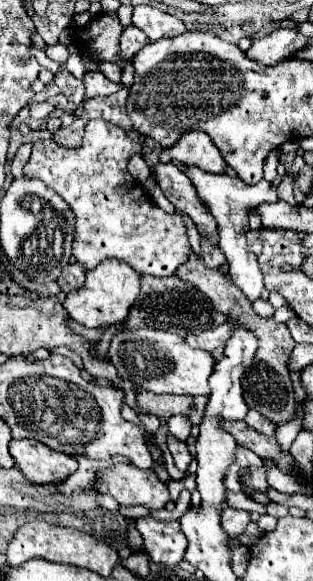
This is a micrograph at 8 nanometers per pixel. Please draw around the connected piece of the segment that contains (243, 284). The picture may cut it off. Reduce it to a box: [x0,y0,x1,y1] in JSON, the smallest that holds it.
[186,164,278,302]

